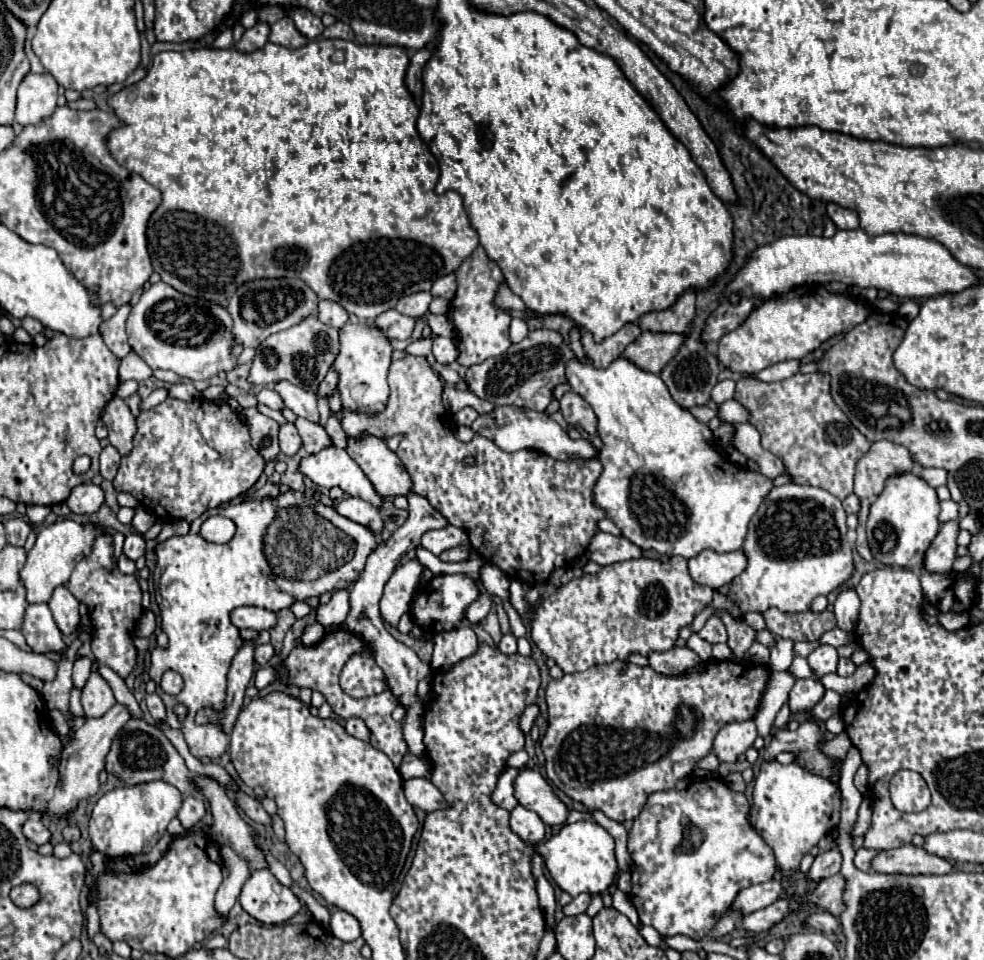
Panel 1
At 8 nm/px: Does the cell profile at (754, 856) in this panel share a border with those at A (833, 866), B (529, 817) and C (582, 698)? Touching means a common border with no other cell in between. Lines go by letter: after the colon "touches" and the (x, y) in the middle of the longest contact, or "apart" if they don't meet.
A: apart
B: apart
C: touches (647, 799)

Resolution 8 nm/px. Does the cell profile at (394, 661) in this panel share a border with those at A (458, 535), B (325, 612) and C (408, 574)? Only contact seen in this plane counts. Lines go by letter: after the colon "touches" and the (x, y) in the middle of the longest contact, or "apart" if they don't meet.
A: touches (428, 530)
B: touches (348, 607)
C: touches (382, 594)

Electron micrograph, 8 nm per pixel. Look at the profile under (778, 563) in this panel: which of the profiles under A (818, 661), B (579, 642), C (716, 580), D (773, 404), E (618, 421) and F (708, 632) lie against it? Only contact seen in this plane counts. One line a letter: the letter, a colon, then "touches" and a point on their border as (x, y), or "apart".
A: apart
B: touches (703, 609)
C: touches (739, 573)
D: touches (818, 487)
E: touches (758, 508)
F: touches (705, 621)

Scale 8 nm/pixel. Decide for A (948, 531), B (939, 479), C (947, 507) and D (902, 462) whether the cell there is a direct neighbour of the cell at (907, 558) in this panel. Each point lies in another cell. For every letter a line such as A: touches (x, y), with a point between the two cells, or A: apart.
A: touches (929, 545)
B: touches (926, 480)
C: touches (939, 512)
D: touches (889, 477)

